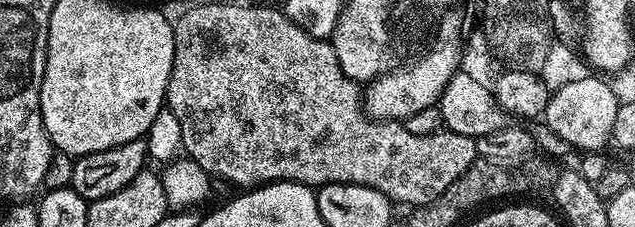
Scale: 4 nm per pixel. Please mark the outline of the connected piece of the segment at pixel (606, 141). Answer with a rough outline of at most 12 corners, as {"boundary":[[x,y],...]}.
{"boundary":[[601,76],[550,93],[543,122],[581,152],[610,145],[619,95]]}

